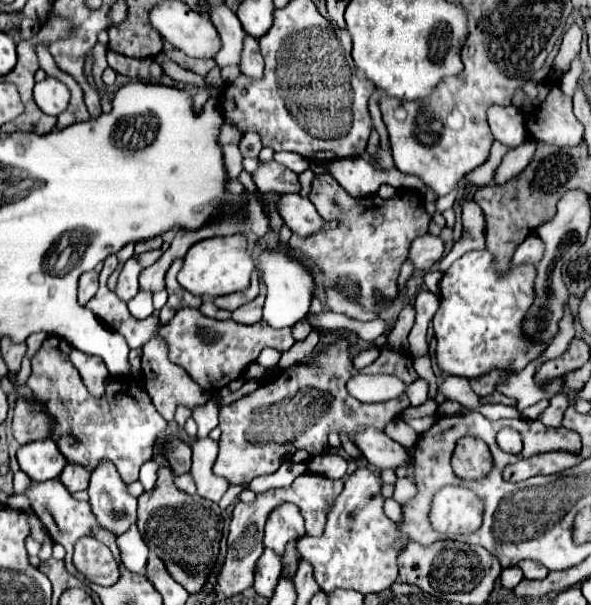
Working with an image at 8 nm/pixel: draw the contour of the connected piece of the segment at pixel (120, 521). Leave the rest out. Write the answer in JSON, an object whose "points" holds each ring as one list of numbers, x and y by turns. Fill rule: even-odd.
{"points":[[107,461,91,473,89,503,97,523,115,535,127,533,137,521,137,499,127,493,127,483]]}

